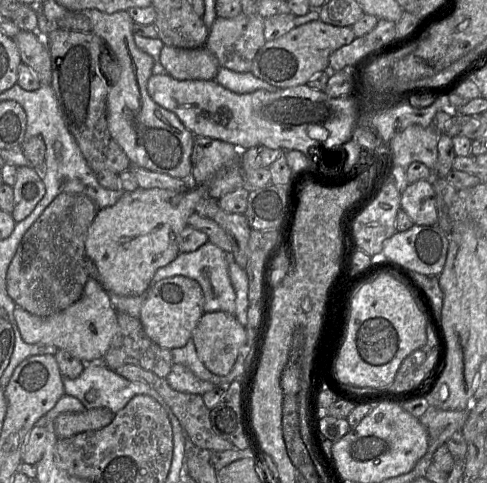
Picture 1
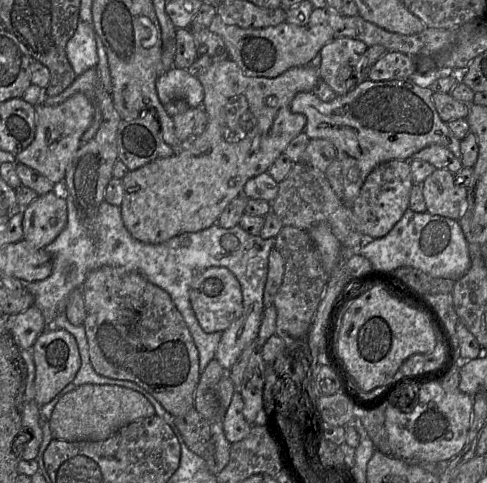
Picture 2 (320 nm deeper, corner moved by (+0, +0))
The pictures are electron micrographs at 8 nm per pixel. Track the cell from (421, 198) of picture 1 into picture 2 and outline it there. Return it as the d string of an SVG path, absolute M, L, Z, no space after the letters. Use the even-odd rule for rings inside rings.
M436 169L422 183L426 211L453 220L459 220L466 210L467 187L455 183L455 175L445 169Z

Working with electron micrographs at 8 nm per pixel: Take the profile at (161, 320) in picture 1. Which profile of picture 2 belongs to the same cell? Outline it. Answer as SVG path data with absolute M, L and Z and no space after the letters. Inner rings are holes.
M210 267L193 278L189 294L194 314L206 333L223 332L243 311L241 285L235 275L225 267Z

